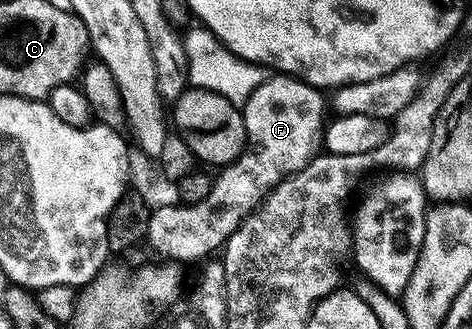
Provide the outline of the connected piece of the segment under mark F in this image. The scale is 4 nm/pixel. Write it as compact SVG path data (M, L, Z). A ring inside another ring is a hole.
M271 74L268 75L267 79L261 82L261 86L257 86L257 90L253 90L253 94L249 94L249 98L245 103L241 105L241 111L243 113L243 121L245 122L245 134L247 135L247 146L243 149L243 153L235 159L231 164L220 167L218 169L219 177L211 184L211 189L200 198L196 204L184 203L182 206L179 204L165 206L164 209L157 209L152 211L151 217L149 218L149 230L147 231L146 243L149 245L152 240L155 240L154 249L161 252L162 250L177 262L184 262L183 260L201 260L204 261L210 252L218 253L220 249L227 243L227 239L230 238L233 233L239 229L241 222L245 219L250 212L255 211L256 208L262 204L263 200L267 195L274 190L275 187L280 184L283 180L287 179L294 172L299 172L313 157L320 155L321 145L325 140L325 119L323 120L323 104L325 108L325 96L320 89L315 88L312 84L307 84L304 80L299 80L296 76L289 76L286 74Z

